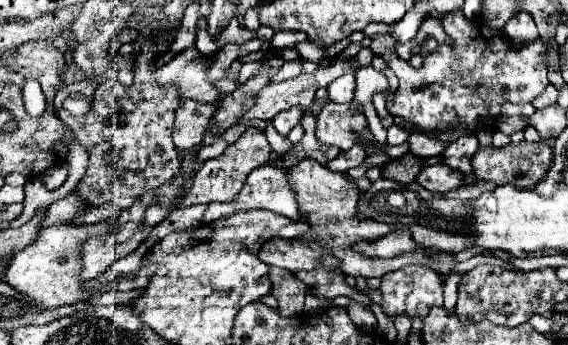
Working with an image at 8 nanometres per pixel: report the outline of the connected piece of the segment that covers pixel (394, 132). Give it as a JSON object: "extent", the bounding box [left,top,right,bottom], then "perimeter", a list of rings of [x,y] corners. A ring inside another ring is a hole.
{"extent":[387,125,411,145],"perimeter":[[[392,125],[387,129],[387,144],[388,145],[400,145],[407,141],[411,132],[397,125]]]}

